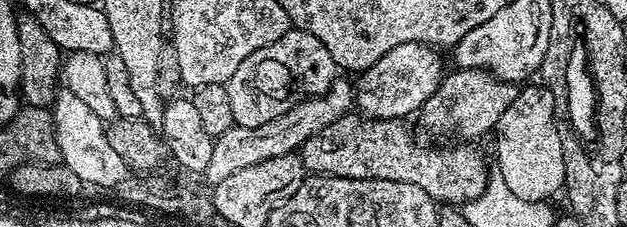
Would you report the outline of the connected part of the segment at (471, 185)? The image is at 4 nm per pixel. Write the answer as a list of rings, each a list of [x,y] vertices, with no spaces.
[[[361,114],[342,116],[332,126],[324,126],[320,134],[312,134],[308,142],[300,149],[302,166],[310,174],[324,176],[343,176],[344,178],[360,178],[361,180],[387,180],[388,182],[408,182],[412,186],[420,186],[424,194],[428,194],[439,205],[461,206],[475,200],[486,189],[488,167],[486,160],[478,156],[478,152],[469,143],[462,142],[459,148],[421,148],[414,141],[414,136],[405,128],[402,120],[372,120]]]

